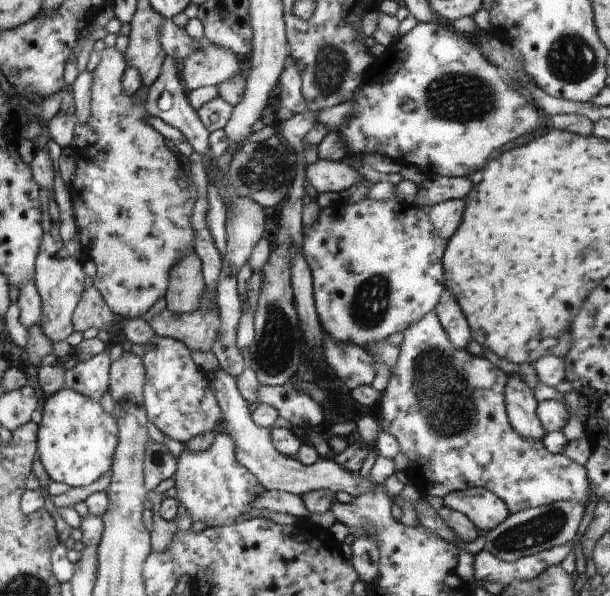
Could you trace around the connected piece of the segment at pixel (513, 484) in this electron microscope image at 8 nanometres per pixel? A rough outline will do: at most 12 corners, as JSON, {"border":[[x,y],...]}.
{"border":[[435,311],[406,328],[380,432],[419,496],[587,504],[584,466],[520,436],[508,375]]}

